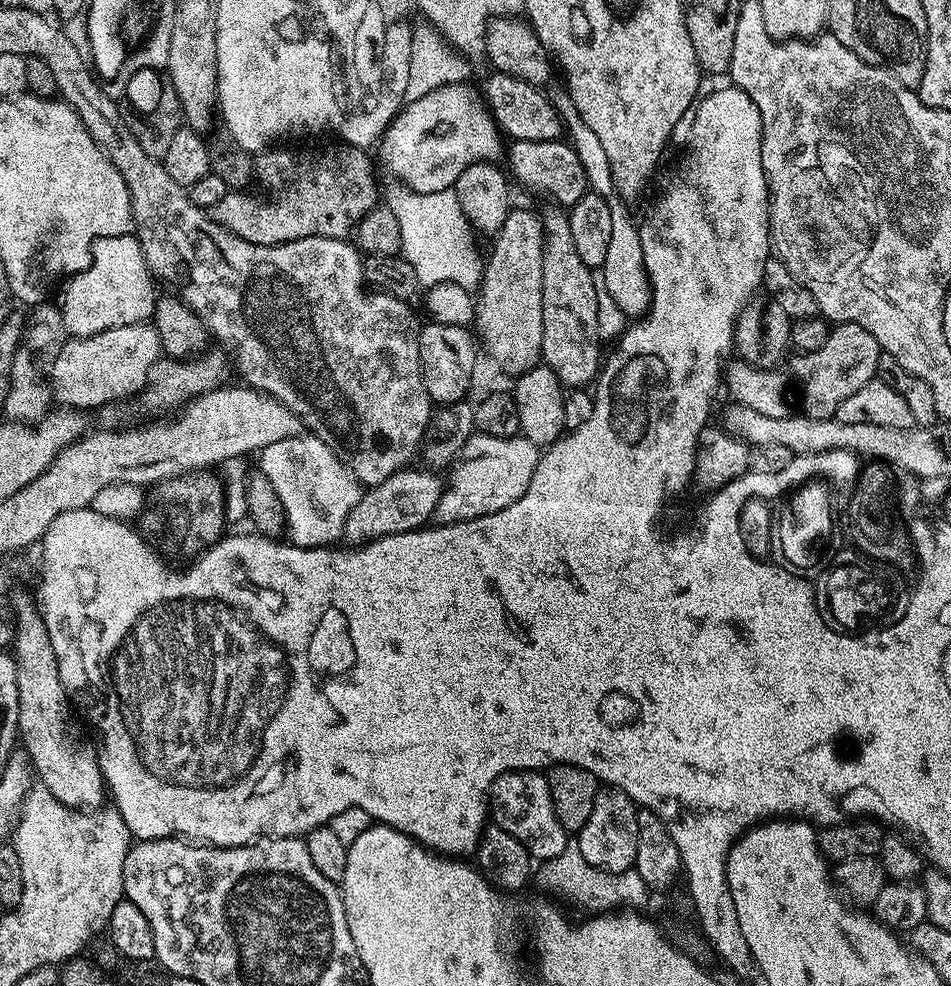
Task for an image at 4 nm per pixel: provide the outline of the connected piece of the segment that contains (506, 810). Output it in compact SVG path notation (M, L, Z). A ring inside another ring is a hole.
M505 770L493 782L490 789L490 820L502 830L506 830L506 834L518 838L518 842L522 842L522 846L526 846L526 850L536 862L554 859L570 844L569 833L565 832L562 822L558 822L558 818L554 814L554 802L550 794L547 775L540 770Z

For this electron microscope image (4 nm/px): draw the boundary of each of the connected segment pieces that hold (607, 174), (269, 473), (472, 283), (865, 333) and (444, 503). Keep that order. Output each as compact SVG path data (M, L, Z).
M568 87L562 90L546 90L548 100L554 106L560 121L565 126L569 143L578 154L579 162L586 171L589 189L606 198L612 219L612 235L610 237L606 258L600 267L600 284L603 293L616 303L627 318L639 318L648 311L651 304L651 288L649 286L648 272L645 270L645 256L642 254L642 242L639 225L635 224L631 208L625 201L615 194L613 186L613 172L610 170L610 160L602 142L595 136L594 130L583 122L574 100L570 97Z
M301 434L286 438L282 442L270 442L270 446L260 449L258 459L260 459L259 472L269 479L284 507L287 539L297 548L322 548L335 545L343 535L350 510L362 495L361 485L341 464L336 453L331 452L316 436Z
M395 186L388 192L386 207L394 210L394 218L398 218L398 230L402 232L399 255L410 266L414 266L417 281L435 282L451 281L455 278L458 286L469 290L479 289L480 276L468 276L481 267L482 256L476 253L472 245L473 229L462 214L462 206L458 202L452 188L438 190L430 194L414 192L407 186Z
M836 324L822 346L813 352L791 357L792 376L800 383L800 404L803 415L819 420L831 420L846 398L862 390L866 382L877 379L876 371L882 353L874 334L857 324Z
M474 434L464 443L464 448L451 469L453 472L446 476L448 485L436 507L435 523L457 524L506 510L506 506L518 502L518 498L526 494L526 486L530 486L530 478L534 478L534 470L541 455L538 445L522 435L490 438Z

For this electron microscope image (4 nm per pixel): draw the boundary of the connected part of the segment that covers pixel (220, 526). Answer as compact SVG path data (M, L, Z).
M201 470L199 472L188 472L185 476L175 476L155 485L153 496L150 496L150 503L138 517L138 531L142 539L147 542L150 548L156 549L159 555L165 558L171 556L188 556L195 558L205 548L216 543L225 535L225 487L222 488L211 471Z

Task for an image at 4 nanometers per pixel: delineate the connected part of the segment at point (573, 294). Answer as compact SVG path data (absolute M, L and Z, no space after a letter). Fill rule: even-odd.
M548 206L545 212L539 213L544 227L544 249L542 250L542 350L543 363L560 379L565 389L584 388L597 379L602 367L600 347L602 341L597 329L598 280L593 269L584 265L577 247L574 246L573 235L568 221L569 213L560 206Z

